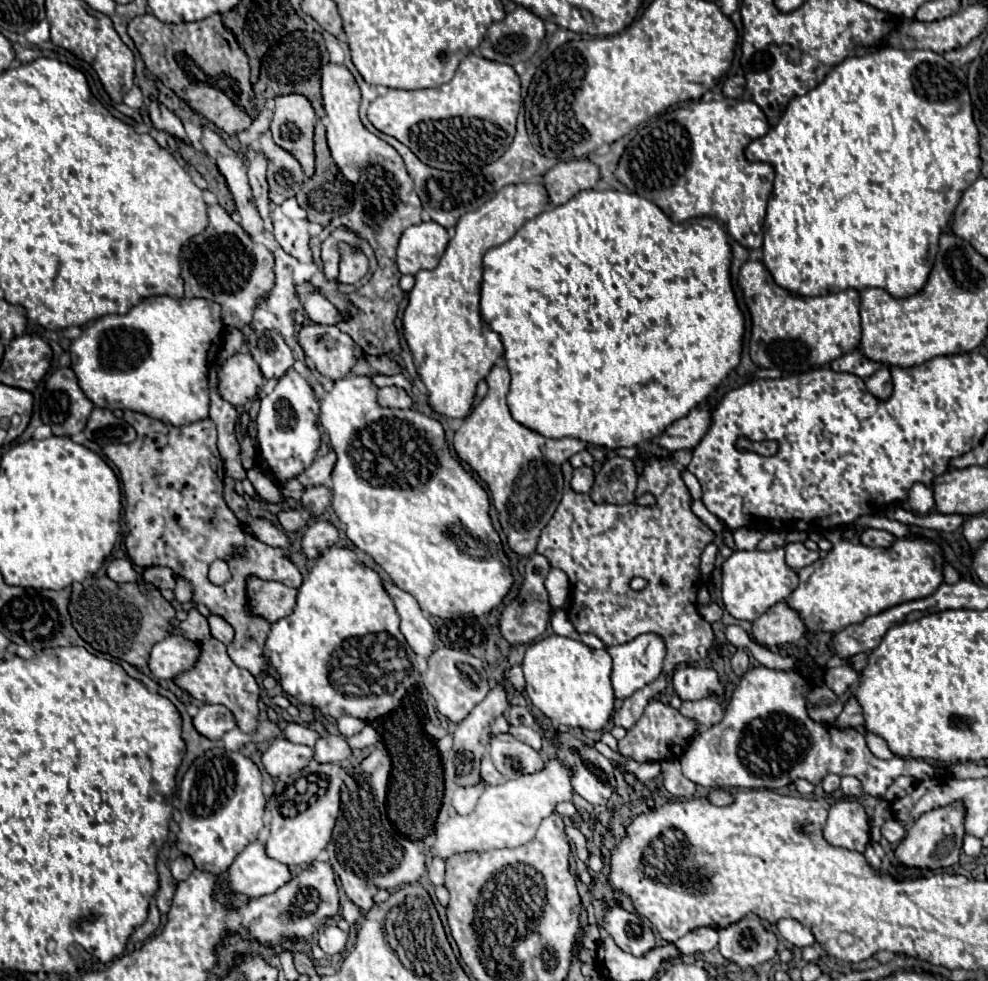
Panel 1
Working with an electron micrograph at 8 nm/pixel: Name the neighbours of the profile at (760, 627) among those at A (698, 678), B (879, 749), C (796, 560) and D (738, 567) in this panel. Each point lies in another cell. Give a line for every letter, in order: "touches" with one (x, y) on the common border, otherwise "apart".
A: apart
B: apart
C: apart
D: touches (768, 609)

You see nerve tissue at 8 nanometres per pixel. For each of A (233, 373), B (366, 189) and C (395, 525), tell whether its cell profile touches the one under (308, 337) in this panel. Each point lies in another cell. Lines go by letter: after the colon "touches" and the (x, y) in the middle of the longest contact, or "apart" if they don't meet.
A: apart
B: touches (350, 337)
C: touches (343, 378)

